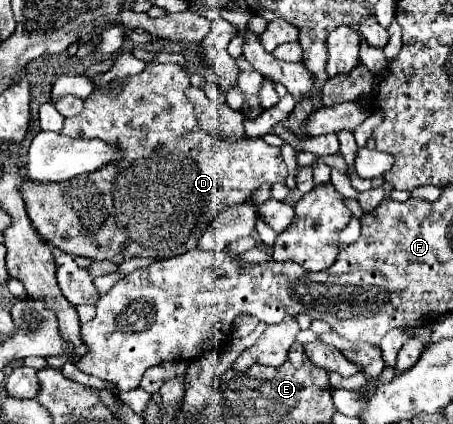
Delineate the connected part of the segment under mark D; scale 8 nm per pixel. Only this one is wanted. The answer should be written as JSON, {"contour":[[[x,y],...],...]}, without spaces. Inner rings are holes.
{"contour":[[[149,63],[139,75],[117,77],[107,89],[91,93],[85,99],[85,109],[79,115],[65,119],[61,135],[101,139],[117,147],[121,159],[71,181],[34,183],[25,179],[21,197],[25,197],[29,219],[41,239],[63,253],[83,255],[93,261],[111,261],[115,265],[135,257],[163,261],[197,249],[201,235],[225,207],[247,201],[265,183],[273,185],[285,181],[287,165],[279,147],[271,147],[263,139],[233,141],[201,129],[195,105],[187,97],[189,87],[189,73],[185,73],[183,67],[173,63]]]}

